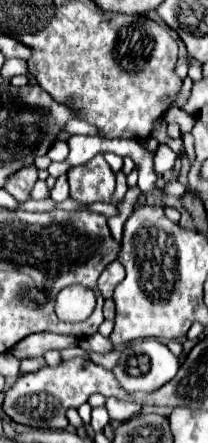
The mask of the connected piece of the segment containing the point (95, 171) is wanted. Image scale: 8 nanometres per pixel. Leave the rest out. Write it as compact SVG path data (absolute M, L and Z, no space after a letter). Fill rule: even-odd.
M98 153L88 163L80 167L72 167L68 171L70 181L70 197L80 203L110 203L114 193L114 171L104 161L104 155Z

